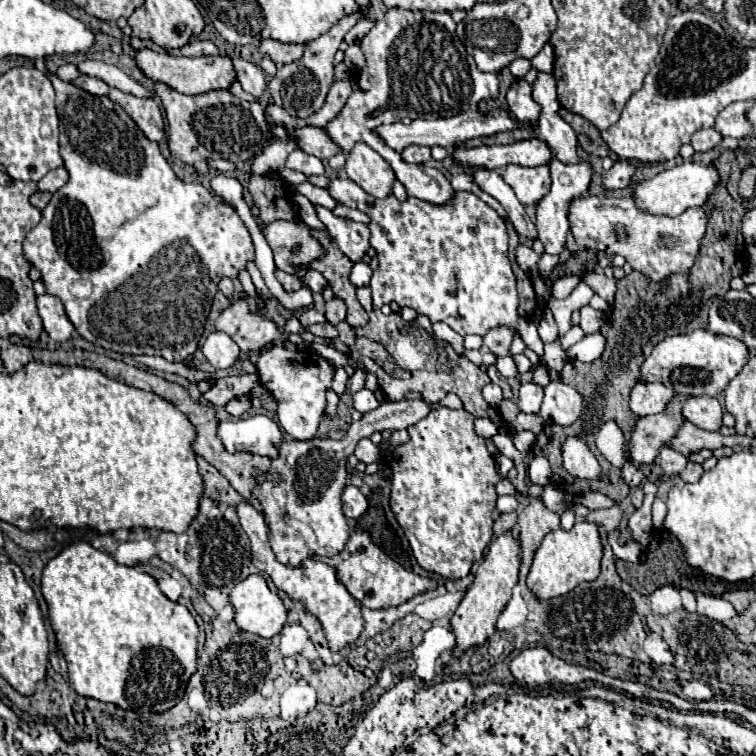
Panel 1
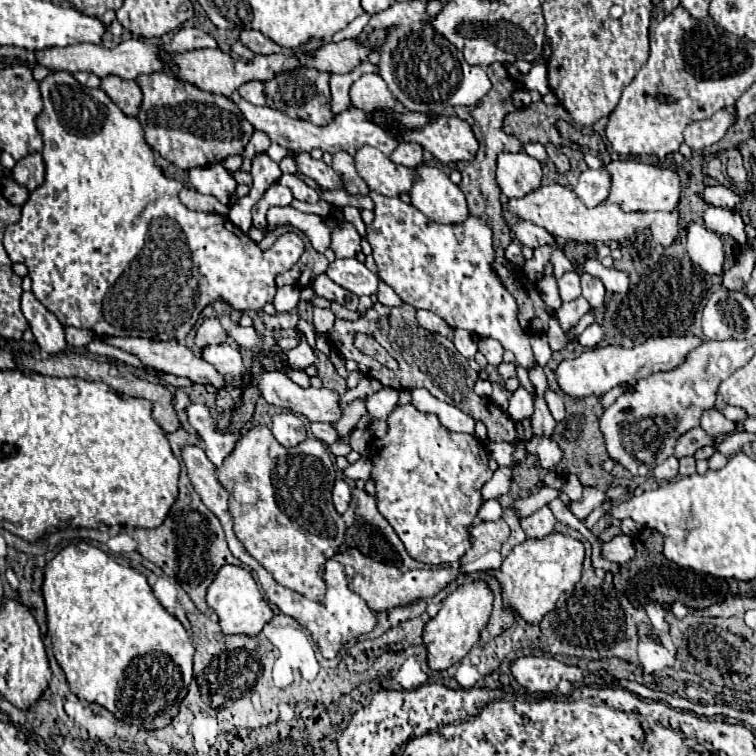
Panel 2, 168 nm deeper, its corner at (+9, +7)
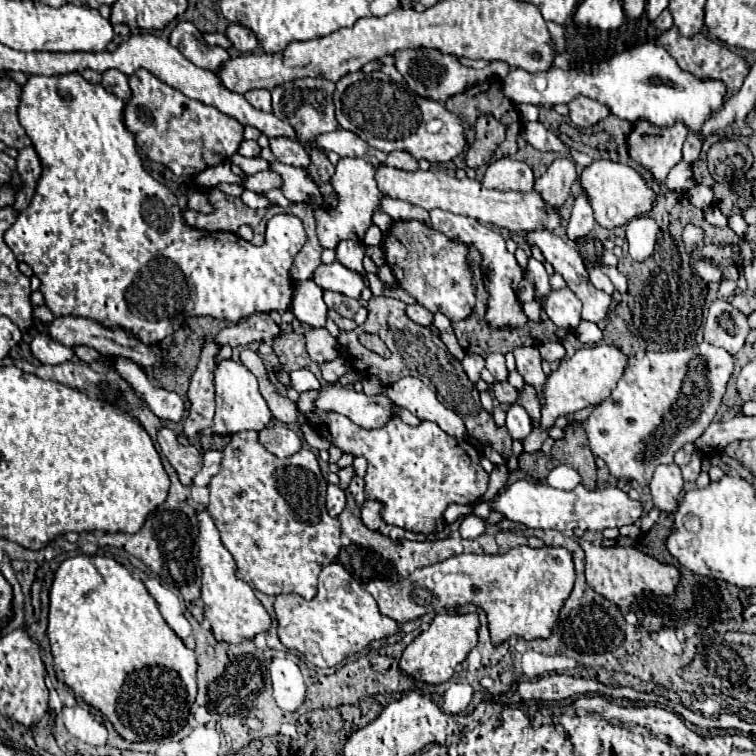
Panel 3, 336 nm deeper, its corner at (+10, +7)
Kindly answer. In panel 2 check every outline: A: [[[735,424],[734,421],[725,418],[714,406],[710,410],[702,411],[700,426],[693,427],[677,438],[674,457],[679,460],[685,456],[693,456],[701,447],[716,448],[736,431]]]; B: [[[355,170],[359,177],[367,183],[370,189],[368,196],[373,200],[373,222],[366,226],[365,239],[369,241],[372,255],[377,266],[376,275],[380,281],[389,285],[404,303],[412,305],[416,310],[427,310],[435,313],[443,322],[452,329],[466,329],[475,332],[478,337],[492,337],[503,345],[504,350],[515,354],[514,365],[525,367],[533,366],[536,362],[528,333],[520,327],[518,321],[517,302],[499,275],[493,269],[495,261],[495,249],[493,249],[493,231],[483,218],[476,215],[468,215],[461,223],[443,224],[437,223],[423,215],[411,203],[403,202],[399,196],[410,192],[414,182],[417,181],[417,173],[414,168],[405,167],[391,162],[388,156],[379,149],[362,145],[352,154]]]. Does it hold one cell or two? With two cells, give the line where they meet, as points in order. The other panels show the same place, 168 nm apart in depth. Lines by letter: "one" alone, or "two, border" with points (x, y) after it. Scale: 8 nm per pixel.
A: two, border (700, 425), (707, 433), (713, 436), (722, 433), (730, 434)
B: two, border (370, 191), (374, 190), (391, 197), (398, 196)

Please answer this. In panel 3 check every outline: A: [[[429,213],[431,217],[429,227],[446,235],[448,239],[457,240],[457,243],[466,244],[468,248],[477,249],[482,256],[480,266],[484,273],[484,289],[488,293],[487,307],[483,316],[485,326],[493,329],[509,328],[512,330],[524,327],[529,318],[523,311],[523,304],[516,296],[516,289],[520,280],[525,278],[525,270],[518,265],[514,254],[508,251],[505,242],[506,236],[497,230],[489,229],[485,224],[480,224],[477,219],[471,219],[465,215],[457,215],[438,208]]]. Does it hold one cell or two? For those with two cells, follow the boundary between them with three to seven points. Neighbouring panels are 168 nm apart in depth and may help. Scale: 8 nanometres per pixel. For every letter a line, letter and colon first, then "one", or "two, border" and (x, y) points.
A: one

